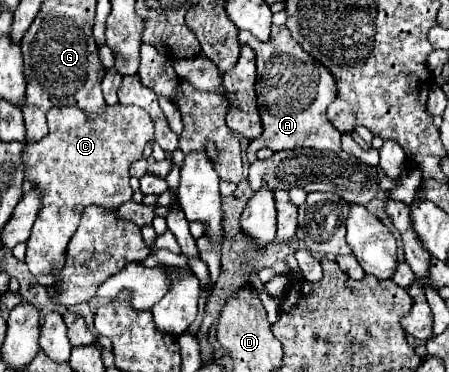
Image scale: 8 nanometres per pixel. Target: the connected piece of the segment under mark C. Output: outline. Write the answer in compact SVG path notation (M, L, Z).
M107 105L101 115L89 117L79 107L57 107L47 113L49 133L37 143L25 143L23 165L25 181L33 181L43 193L41 209L35 219L31 237L27 239L27 267L33 275L51 273L53 267L61 267L65 261L65 247L73 233L77 231L81 211L87 205L103 205L107 209L117 209L119 205L133 199L133 189L129 185L129 167L133 161L141 159L145 145L153 139L151 117L135 105Z

